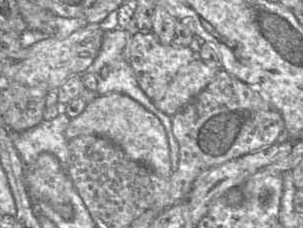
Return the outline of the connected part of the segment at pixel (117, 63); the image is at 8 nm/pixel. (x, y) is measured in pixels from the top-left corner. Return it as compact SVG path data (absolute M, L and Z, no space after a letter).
M121 28L104 31L100 51L90 66L89 72L92 72L97 79L97 92L99 96L111 93L127 95L141 104L145 109L154 114L163 125L169 143L169 156L172 173L177 171L179 165L179 145L172 132L172 121L170 116L159 111L143 90L140 88L135 73L129 63L129 45L133 32Z

